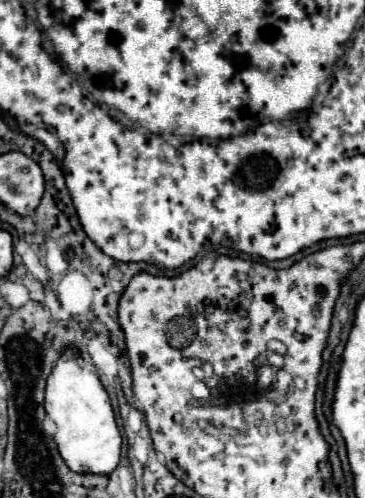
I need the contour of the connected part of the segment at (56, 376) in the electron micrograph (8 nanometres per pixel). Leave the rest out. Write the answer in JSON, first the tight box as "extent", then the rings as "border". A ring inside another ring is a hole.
{"extent":[46,346,122,474],"border":[[[70,346],[62,352],[46,382],[46,414],[56,424],[54,440],[60,456],[74,472],[108,474],[118,466],[122,452],[122,434],[106,388],[96,372],[90,372],[80,350]]]}

